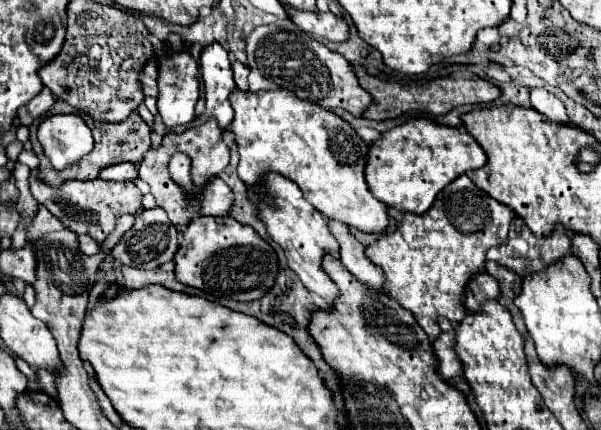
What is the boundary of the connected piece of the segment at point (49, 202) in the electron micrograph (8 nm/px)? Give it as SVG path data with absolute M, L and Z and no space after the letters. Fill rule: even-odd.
M37 171L31 173L31 195L45 205L59 221L63 221L75 233L87 233L99 245L115 231L117 219L125 213L143 211L143 193L133 183L113 183L113 181L67 181L61 189L51 189L49 185L37 179Z

